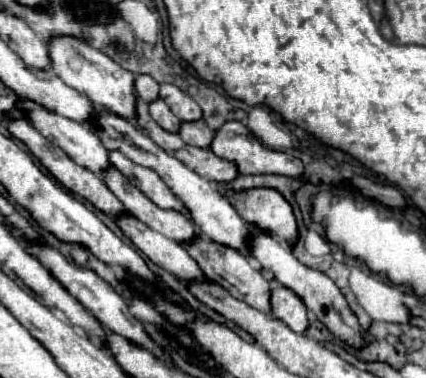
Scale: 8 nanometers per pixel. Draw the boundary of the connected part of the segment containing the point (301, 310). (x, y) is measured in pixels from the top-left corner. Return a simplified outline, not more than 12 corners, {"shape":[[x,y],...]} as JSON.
{"shape":[[282,285],[272,291],[272,315],[296,333],[310,327],[304,301]]}

